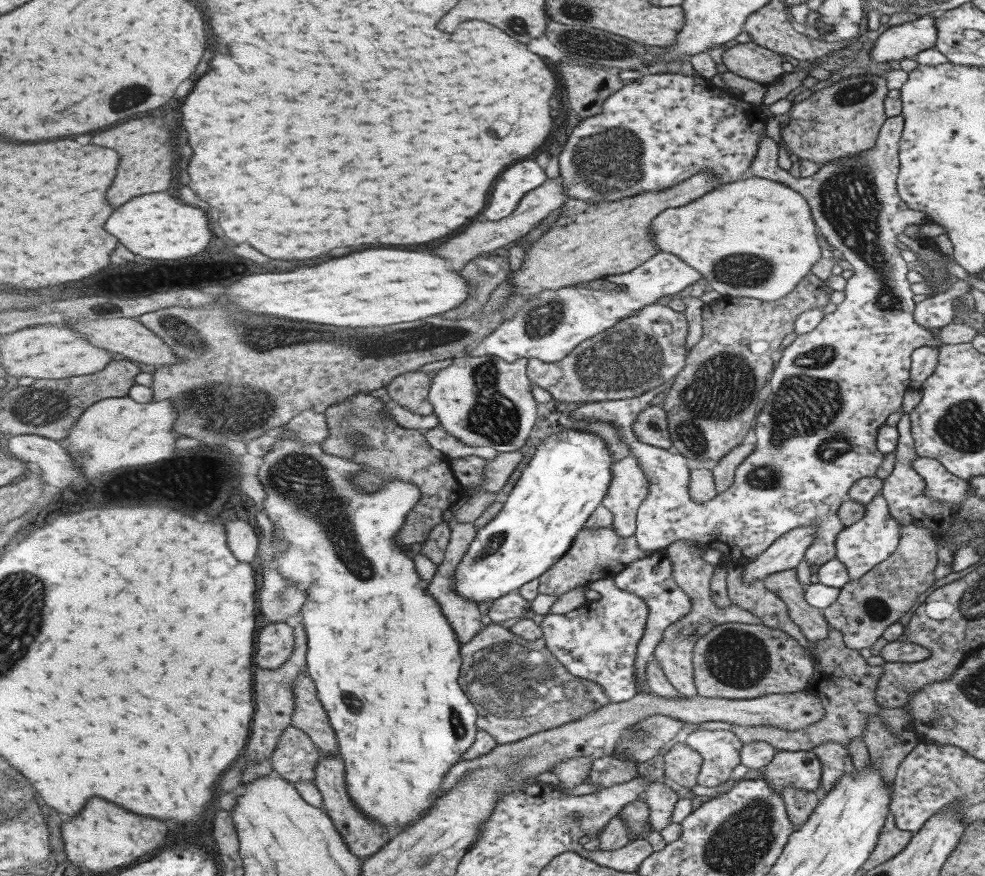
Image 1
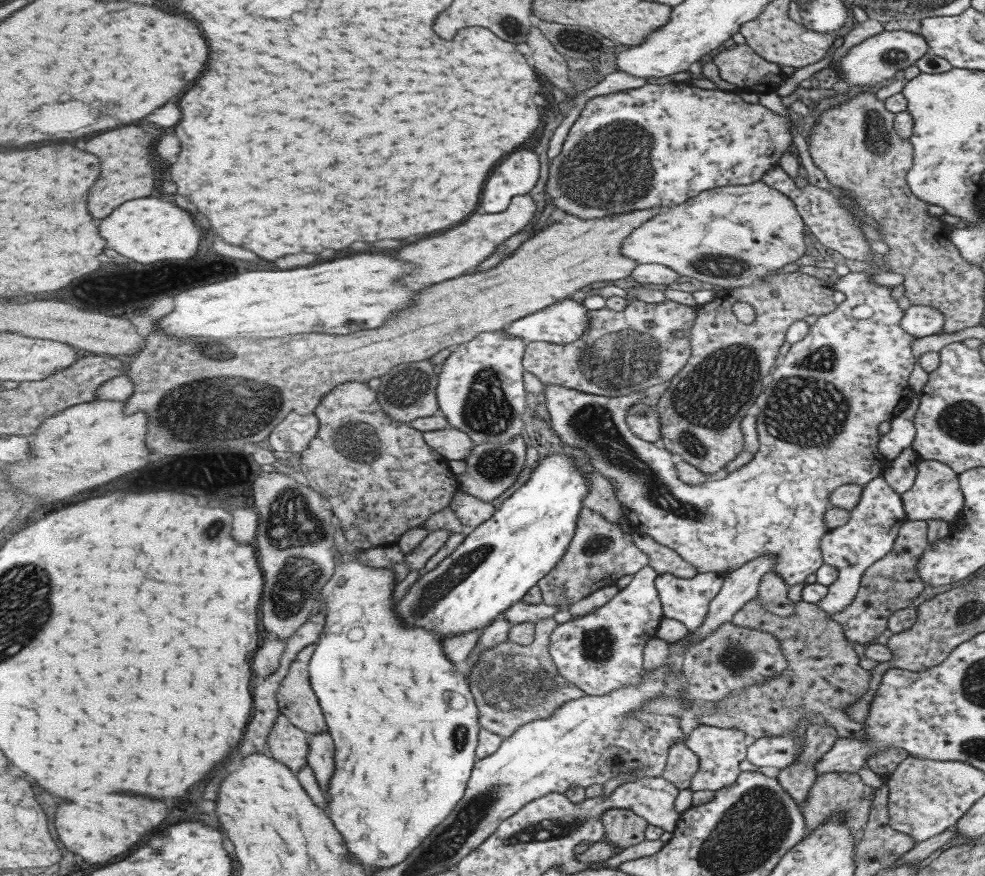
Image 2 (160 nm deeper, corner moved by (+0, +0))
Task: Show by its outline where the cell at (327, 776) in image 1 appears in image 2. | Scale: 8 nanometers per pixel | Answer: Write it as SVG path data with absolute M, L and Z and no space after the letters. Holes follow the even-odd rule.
M330 731L310 735L308 764L318 776L319 784L328 796L331 777L336 769L336 746Z

